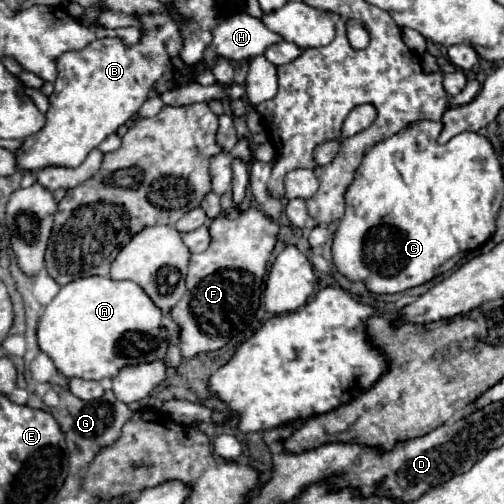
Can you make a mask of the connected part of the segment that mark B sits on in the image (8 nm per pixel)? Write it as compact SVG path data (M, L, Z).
M144 14L140 16L144 24L144 34L142 40L128 48L124 46L118 38L100 38L88 44L80 52L66 52L64 56L58 58L58 78L54 82L54 94L50 96L50 110L46 126L28 136L18 154L16 154L16 164L22 172L36 172L40 168L50 168L50 166L64 166L64 168L76 168L84 162L88 152L92 148L98 148L98 144L114 134L120 124L126 124L142 106L142 102L148 98L152 84L164 74L166 66L174 56L178 56L182 48L182 36L178 30L178 22L172 16L166 14Z

